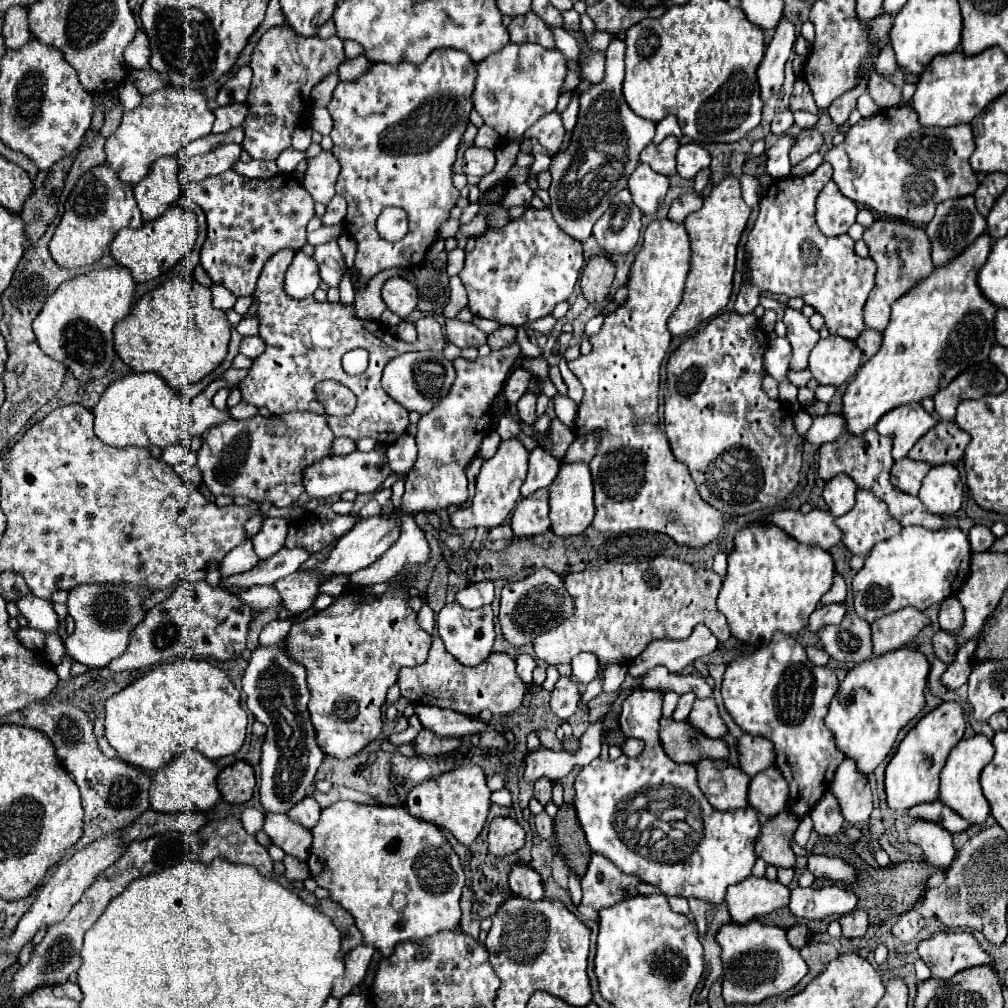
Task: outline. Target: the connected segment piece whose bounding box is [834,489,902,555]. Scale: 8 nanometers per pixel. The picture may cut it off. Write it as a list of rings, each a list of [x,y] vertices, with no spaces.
[[[858,489],[856,491],[856,505],[852,511],[848,511],[842,517],[834,519],[836,527],[840,527],[842,531],[842,543],[848,547],[850,553],[854,555],[868,555],[870,549],[882,541],[882,539],[890,539],[896,533],[900,533],[900,523],[888,513],[888,507],[884,505],[884,501],[880,501],[874,493],[866,491],[866,489]]]

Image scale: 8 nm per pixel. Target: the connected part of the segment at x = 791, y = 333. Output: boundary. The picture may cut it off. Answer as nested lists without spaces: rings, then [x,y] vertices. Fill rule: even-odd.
[[[790,307],[784,309],[782,317],[786,329],[788,329],[788,341],[792,345],[792,359],[790,359],[790,371],[804,371],[808,365],[808,355],[812,347],[818,343],[820,335],[814,331],[808,323],[808,319]]]

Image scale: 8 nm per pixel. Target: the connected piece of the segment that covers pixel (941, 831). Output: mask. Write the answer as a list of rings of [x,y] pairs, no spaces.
[[[914,819],[908,827],[908,841],[924,851],[924,857],[934,867],[948,867],[954,859],[952,835],[938,823],[926,819]]]

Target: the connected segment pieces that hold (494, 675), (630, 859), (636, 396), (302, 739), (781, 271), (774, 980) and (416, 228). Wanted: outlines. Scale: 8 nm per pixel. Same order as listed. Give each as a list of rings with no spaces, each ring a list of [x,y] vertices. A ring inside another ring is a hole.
[[[434,637],[428,661],[424,665],[400,669],[398,685],[404,699],[408,699],[410,703],[438,705],[472,717],[480,715],[480,711],[484,709],[490,709],[496,715],[506,715],[510,713],[510,709],[518,709],[526,695],[526,685],[516,675],[516,663],[512,657],[508,657],[506,653],[492,653],[484,663],[466,667],[446,651],[440,637]]]
[[[638,687],[634,689],[622,703],[622,715],[620,715],[620,727],[622,727],[622,733],[626,737],[640,737],[644,739],[646,747],[644,751],[638,755],[638,757],[626,757],[626,755],[620,755],[618,759],[610,761],[610,759],[602,759],[602,757],[596,757],[592,763],[588,763],[586,767],[582,767],[574,779],[574,809],[576,809],[576,817],[578,817],[578,823],[580,827],[584,829],[584,835],[586,835],[586,841],[590,845],[590,849],[594,853],[600,853],[608,859],[612,859],[612,863],[622,869],[624,873],[628,875],[636,875],[642,883],[650,883],[650,885],[656,885],[660,887],[662,895],[666,897],[672,897],[672,895],[678,895],[678,897],[696,897],[696,899],[702,899],[702,901],[708,901],[708,903],[724,903],[724,895],[726,895],[726,889],[730,885],[736,885],[740,881],[744,881],[752,867],[754,867],[754,861],[756,861],[756,853],[754,853],[754,841],[756,837],[760,835],[760,821],[758,821],[758,813],[750,809],[740,809],[740,811],[718,811],[714,809],[706,797],[702,795],[698,783],[696,783],[696,769],[692,765],[684,765],[684,763],[674,763],[662,749],[660,741],[658,741],[658,721],[662,717],[662,693],[660,691],[648,691],[644,687]],[[654,787],[676,787],[676,789],[684,789],[698,805],[700,805],[700,813],[698,817],[688,817],[688,825],[684,821],[684,837],[680,835],[678,839],[672,839],[674,835],[668,833],[664,839],[660,841],[654,841],[650,845],[644,845],[646,843],[646,837],[642,837],[642,833],[620,833],[616,831],[616,817],[618,817],[618,809],[624,801],[630,801],[632,797],[636,797],[638,793],[646,793]]]
[[[670,219],[652,221],[646,229],[646,243],[642,245],[632,265],[628,299],[624,301],[624,305],[616,307],[616,311],[612,311],[604,319],[600,331],[590,337],[592,345],[590,355],[580,355],[578,359],[568,361],[568,367],[584,387],[584,397],[578,405],[574,421],[574,433],[588,435],[600,431],[600,445],[596,449],[596,457],[592,459],[592,463],[588,463],[592,471],[594,503],[596,503],[596,517],[592,521],[592,527],[598,531],[614,531],[614,533],[626,533],[632,529],[656,531],[672,537],[676,545],[700,549],[722,535],[724,525],[728,523],[728,515],[720,513],[698,495],[696,483],[692,481],[686,465],[676,463],[664,431],[658,429],[660,365],[672,341],[666,323],[668,317],[674,313],[674,309],[680,305],[688,269],[690,269],[690,239],[686,227]]]
[[[286,639],[278,645],[256,647],[242,677],[246,705],[254,717],[266,725],[262,755],[260,755],[260,803],[268,813],[288,813],[298,801],[308,795],[314,775],[326,757],[316,743],[316,729],[308,717],[308,685],[306,669],[292,661]]]
[[[822,163],[814,173],[806,177],[786,177],[778,179],[770,185],[766,197],[760,201],[760,213],[758,219],[748,233],[748,251],[750,251],[750,273],[752,281],[744,283],[738,299],[734,303],[736,313],[752,313],[758,305],[760,293],[770,291],[770,293],[784,293],[788,297],[802,297],[806,305],[814,307],[824,319],[830,335],[840,335],[844,339],[854,341],[864,329],[864,319],[862,319],[862,309],[864,303],[874,287],[874,273],[876,265],[870,257],[862,259],[854,253],[854,241],[844,235],[844,237],[826,237],[818,225],[816,225],[816,197],[820,195],[822,187],[832,179],[832,165]]]
[[[750,921],[748,925],[736,925],[736,923],[726,923],[720,927],[720,931],[716,933],[716,943],[720,945],[722,953],[722,997],[726,1003],[760,1003],[766,997],[772,995],[780,995],[790,991],[806,973],[808,973],[808,965],[802,959],[802,955],[798,953],[798,949],[794,949],[788,939],[786,939],[786,929],[776,927],[776,925],[762,925],[760,921]]]
[[[434,49],[430,53],[430,57],[420,63],[420,65],[384,65],[384,63],[374,63],[370,67],[368,73],[364,73],[362,77],[358,77],[356,81],[352,83],[344,83],[340,81],[336,91],[334,91],[334,97],[332,101],[328,103],[328,111],[334,119],[334,129],[332,129],[332,139],[334,139],[334,155],[336,159],[340,161],[340,177],[338,177],[338,183],[336,183],[336,193],[340,193],[342,197],[346,197],[348,201],[348,213],[346,213],[346,219],[344,219],[344,227],[346,231],[352,235],[352,239],[358,243],[358,253],[356,253],[356,261],[354,261],[354,267],[360,271],[360,287],[356,291],[360,291],[378,271],[384,271],[384,269],[392,269],[392,267],[400,267],[400,269],[406,269],[406,267],[414,267],[418,263],[422,263],[426,259],[426,253],[430,249],[430,245],[436,241],[438,237],[438,231],[440,231],[440,225],[450,219],[450,209],[454,207],[456,199],[460,197],[458,189],[452,185],[452,165],[456,161],[456,151],[458,151],[458,145],[462,141],[462,109],[464,109],[464,129],[468,125],[468,117],[470,117],[470,111],[474,109],[472,105],[472,89],[474,89],[474,81],[476,81],[476,63],[462,51],[458,49]],[[386,207],[400,207],[406,211],[408,215],[408,233],[404,235],[404,239],[396,241],[396,243],[390,243],[390,241],[384,241],[378,231],[376,231],[376,219],[378,215],[382,213],[382,209]]]

